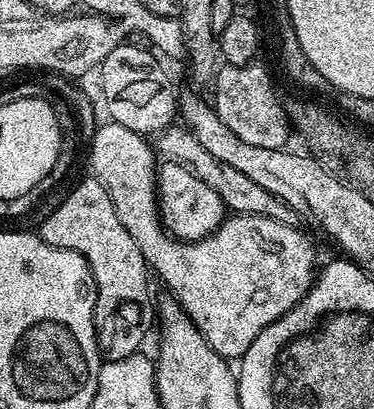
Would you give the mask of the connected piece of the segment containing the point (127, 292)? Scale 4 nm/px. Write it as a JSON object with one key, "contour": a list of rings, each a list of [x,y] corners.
{"contour":[[[86,176],[41,222],[43,241],[55,248],[79,252],[93,273],[93,331],[102,359],[114,362],[138,353],[145,342],[149,325],[155,322],[155,302],[149,299],[150,271],[139,244],[131,240],[131,232],[123,228],[123,220],[115,212],[103,184]]]}

